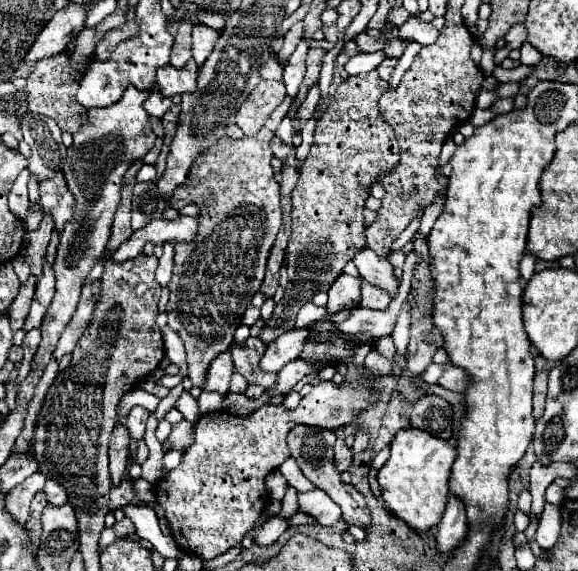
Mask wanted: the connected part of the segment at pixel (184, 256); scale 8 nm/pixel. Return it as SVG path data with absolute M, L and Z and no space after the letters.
M287 95L283 103L273 111L267 119L265 127L253 137L223 137L217 145L203 151L197 161L193 161L189 179L185 185L177 187L171 197L171 207L181 209L189 203L197 203L201 207L201 231L197 231L197 241L193 243L177 243L175 245L175 271L169 281L169 303L167 303L167 317L169 327L181 337L185 351L187 351L187 377L193 385L205 381L205 367L209 367L211 359L215 359L221 351L227 351L233 343L233 333L239 327L251 297L261 289L265 263L269 251L275 243L275 237L281 229L281 209L279 209L279 183L273 177L271 169L271 147L269 141L279 127L281 119L287 115L289 105L293 99Z

